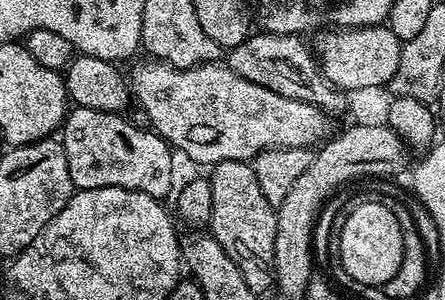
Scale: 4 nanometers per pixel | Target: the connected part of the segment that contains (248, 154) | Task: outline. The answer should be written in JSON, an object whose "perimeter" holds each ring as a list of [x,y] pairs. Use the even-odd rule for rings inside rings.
{"perimeter":[[[147,62],[138,64],[132,75],[130,71],[131,98],[140,102],[151,130],[196,163],[251,161],[271,147],[312,149],[329,138],[329,112],[254,85],[254,81],[238,77],[223,62],[200,63],[197,67]]]}

